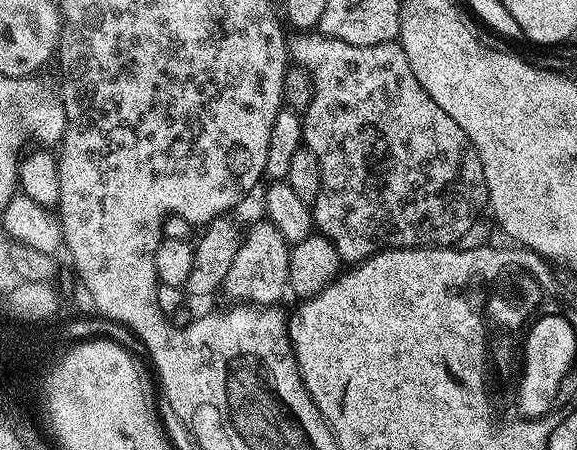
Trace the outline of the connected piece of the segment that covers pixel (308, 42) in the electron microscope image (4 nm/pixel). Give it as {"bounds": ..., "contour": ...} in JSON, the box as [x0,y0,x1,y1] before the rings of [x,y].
{"bounds":[291,31,489,263],"contour":[[[309,31],[297,42],[292,42],[291,57],[298,65],[304,66],[313,76],[313,98],[301,118],[301,136],[304,144],[319,159],[321,168],[321,196],[315,199],[311,206],[313,211],[313,224],[319,230],[320,236],[335,243],[335,249],[339,251],[342,262],[356,263],[366,261],[367,258],[383,249],[415,249],[418,247],[453,247],[461,241],[473,229],[477,216],[486,212],[489,204],[489,192],[487,191],[487,179],[483,179],[483,167],[471,139],[463,135],[463,127],[423,91],[419,79],[411,71],[411,63],[407,63],[407,55],[401,49],[397,41],[387,43],[375,43],[374,45],[352,45],[336,41],[326,37],[320,31]]]}

